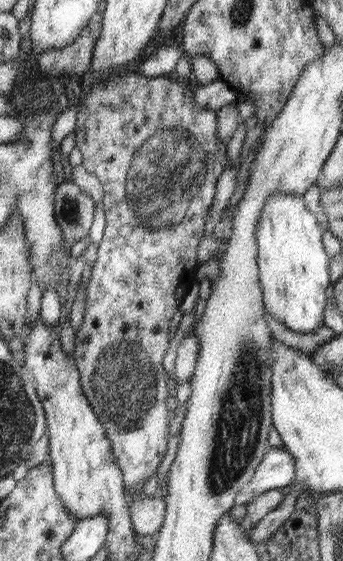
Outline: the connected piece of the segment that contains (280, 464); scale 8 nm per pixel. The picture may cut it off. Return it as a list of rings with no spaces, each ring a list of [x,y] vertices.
[[[284,447],[273,448],[264,457],[248,487],[238,494],[237,505],[247,505],[248,501],[266,491],[290,486],[294,478],[296,478],[296,469],[293,456]]]

